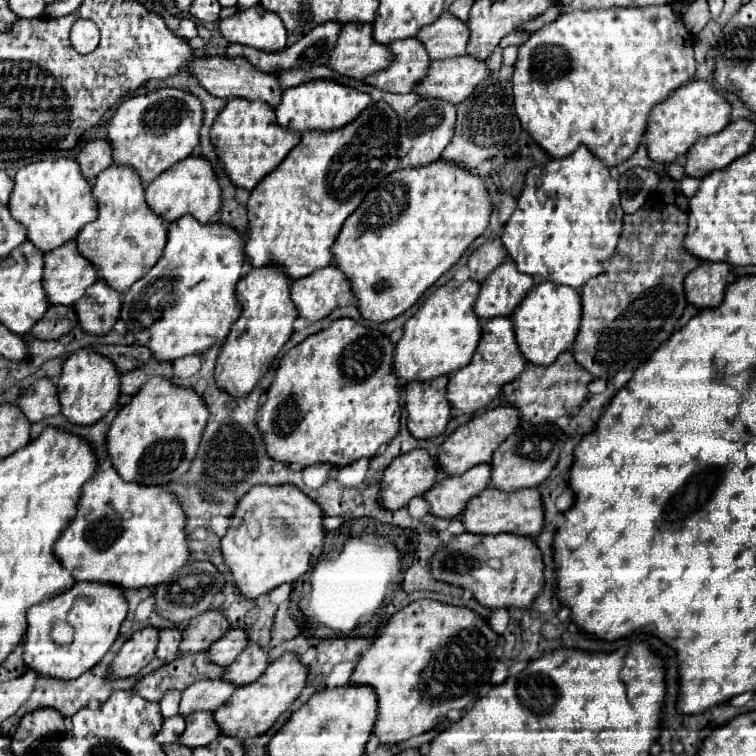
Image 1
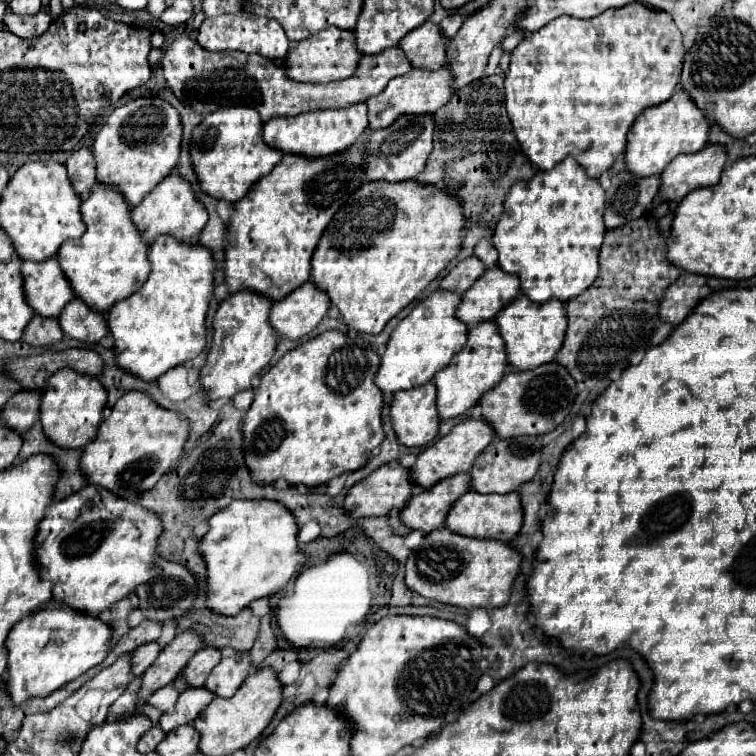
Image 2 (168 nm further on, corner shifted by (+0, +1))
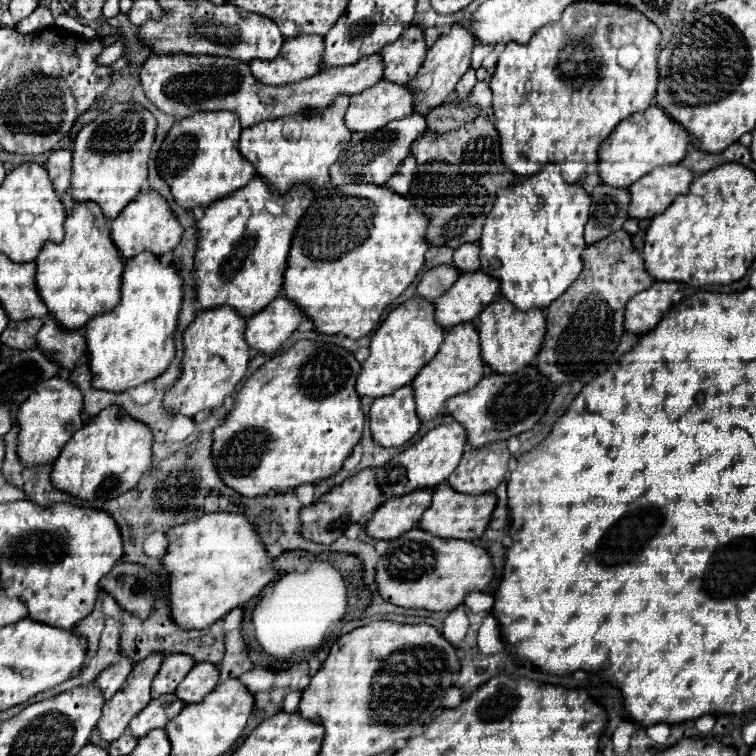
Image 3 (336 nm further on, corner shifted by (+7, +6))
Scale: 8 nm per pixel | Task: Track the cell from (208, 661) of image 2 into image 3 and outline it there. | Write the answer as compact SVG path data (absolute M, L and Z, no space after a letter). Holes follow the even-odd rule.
M165 656L161 670L151 686L151 696L159 698L161 694L175 692L175 688L181 684L181 680L187 676L187 672L193 668L195 660L191 656Z

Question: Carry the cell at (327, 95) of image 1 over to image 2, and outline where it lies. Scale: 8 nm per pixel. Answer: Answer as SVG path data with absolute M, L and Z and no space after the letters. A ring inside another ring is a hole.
M356 103L346 109L326 109L326 111L312 111L298 117L278 117L264 123L262 139L266 145L292 155L302 155L308 159L316 157L330 157L350 149L358 137L368 129L366 105Z

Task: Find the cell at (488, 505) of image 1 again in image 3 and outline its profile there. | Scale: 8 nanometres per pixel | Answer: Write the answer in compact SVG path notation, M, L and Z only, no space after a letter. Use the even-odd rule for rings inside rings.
M443 484L435 488L433 494L433 502L431 506L425 510L419 528L431 532L433 536L441 536L441 538L461 538L461 540L477 540L485 534L485 530L489 528L491 522L491 514L497 506L497 496L495 494L479 494L479 496L471 496L471 494L461 494L455 492L451 486Z

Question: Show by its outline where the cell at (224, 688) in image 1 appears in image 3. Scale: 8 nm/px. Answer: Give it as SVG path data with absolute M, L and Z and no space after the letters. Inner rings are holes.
M163 694L161 698L151 700L129 724L129 730L133 736L145 736L149 730L165 728L167 722L171 722L185 704L175 694Z

